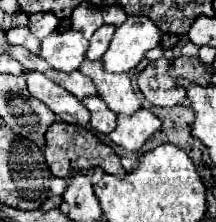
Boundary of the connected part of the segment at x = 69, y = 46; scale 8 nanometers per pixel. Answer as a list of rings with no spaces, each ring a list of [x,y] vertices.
[[[68,29],[64,33],[52,33],[42,39],[40,57],[48,61],[56,71],[70,73],[82,65],[86,49],[88,41],[84,39],[84,35]]]

